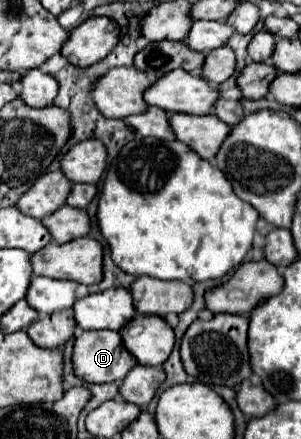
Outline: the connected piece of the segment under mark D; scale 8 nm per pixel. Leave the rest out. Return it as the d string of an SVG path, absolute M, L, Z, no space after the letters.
M96 330L84 332L74 342L74 356L72 356L74 372L78 378L90 384L104 384L104 382L122 382L126 374L138 364L138 360L124 348L122 336L114 330Z

